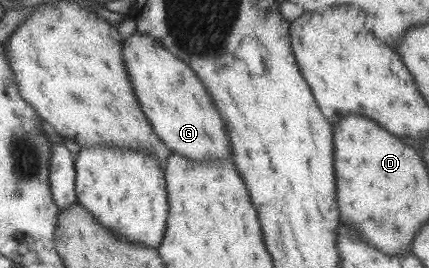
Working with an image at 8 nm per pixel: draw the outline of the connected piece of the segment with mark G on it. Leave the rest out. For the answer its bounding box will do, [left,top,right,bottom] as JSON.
[122,34,230,162]

